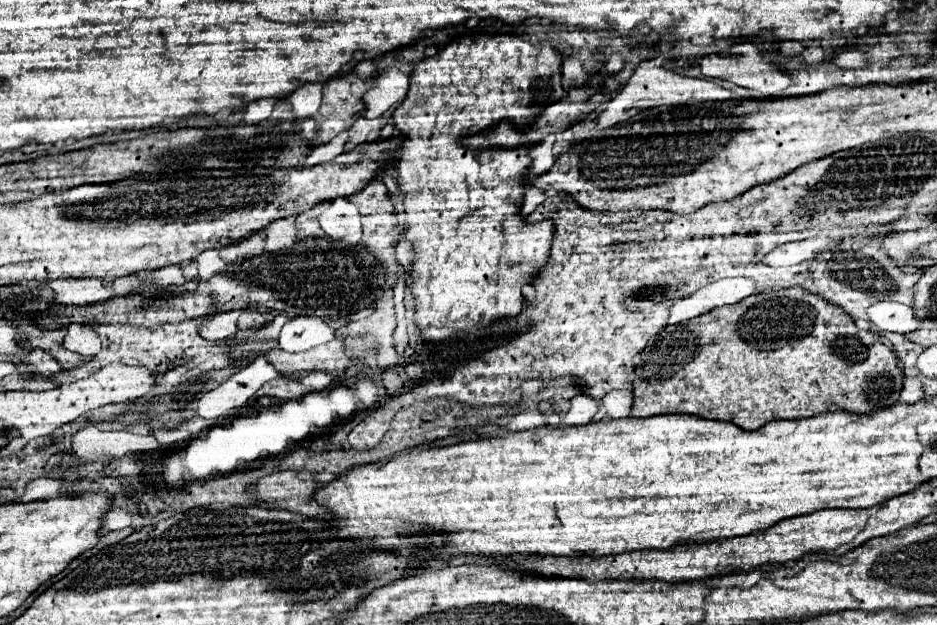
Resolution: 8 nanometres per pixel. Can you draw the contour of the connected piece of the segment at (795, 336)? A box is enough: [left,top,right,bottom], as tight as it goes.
[631,286,903,430]

